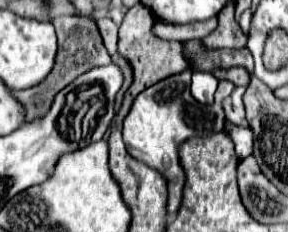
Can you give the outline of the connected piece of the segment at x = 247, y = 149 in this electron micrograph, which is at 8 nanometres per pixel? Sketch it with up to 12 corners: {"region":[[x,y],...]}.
{"region":[[225,123],[239,159],[253,153],[253,133],[249,127]]}

